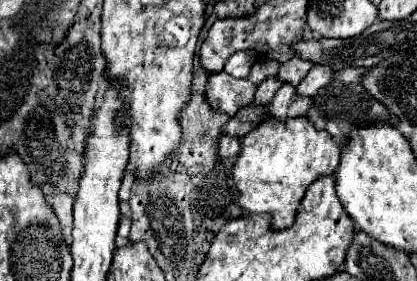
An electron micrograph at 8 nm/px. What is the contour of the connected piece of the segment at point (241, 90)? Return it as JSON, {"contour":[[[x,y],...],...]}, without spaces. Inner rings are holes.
{"contour":[[[260,64],[254,66],[254,70],[250,72],[248,78],[234,78],[234,76],[226,74],[224,70],[216,72],[210,76],[208,88],[206,88],[208,104],[212,104],[212,108],[218,108],[218,110],[234,116],[240,108],[244,108],[244,104],[252,104],[260,82],[262,82]]]}

